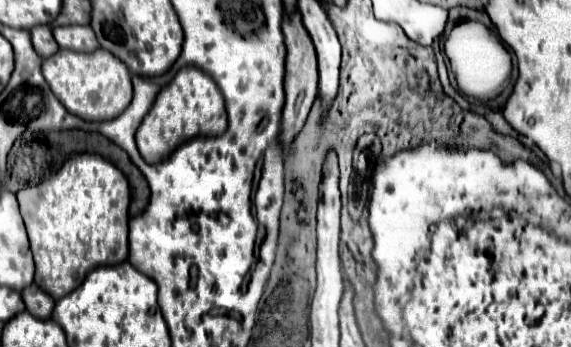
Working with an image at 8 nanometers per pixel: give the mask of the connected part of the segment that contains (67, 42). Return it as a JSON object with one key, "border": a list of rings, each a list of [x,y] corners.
{"border":[[[66,25],[66,27],[54,27],[52,29],[56,43],[60,49],[72,49],[72,51],[82,51],[90,53],[98,49],[96,35],[92,33],[90,25]]]}

